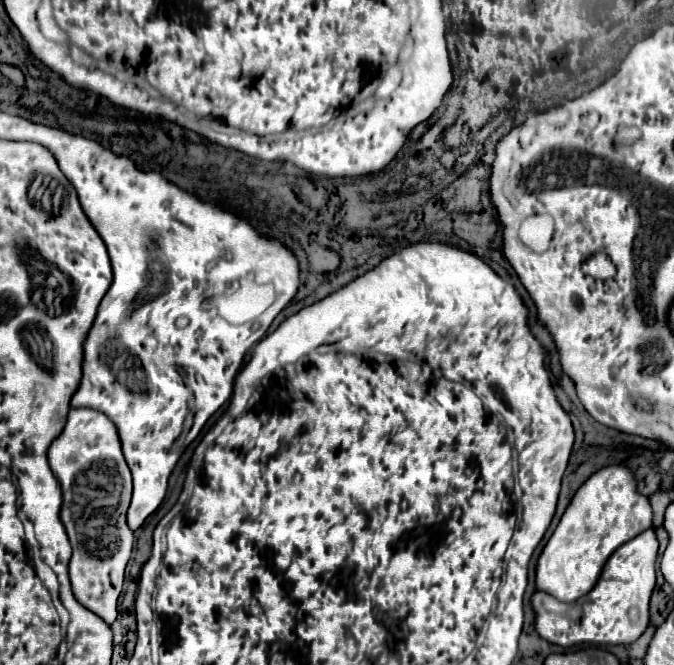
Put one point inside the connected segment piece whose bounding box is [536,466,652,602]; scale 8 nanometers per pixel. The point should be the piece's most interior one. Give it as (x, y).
(606, 511)

